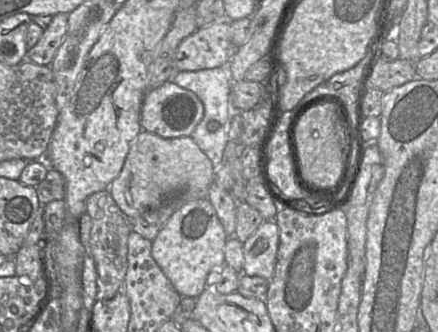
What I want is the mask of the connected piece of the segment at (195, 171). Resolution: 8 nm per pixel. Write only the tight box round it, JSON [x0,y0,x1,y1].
[107,130,214,220]

